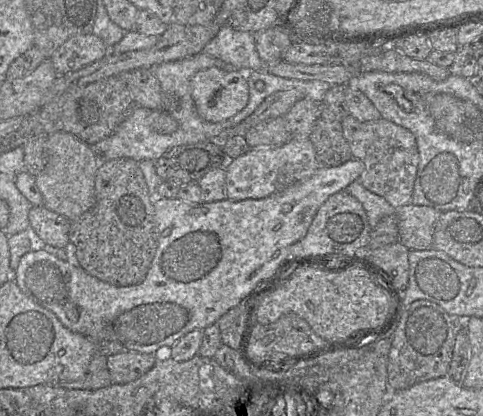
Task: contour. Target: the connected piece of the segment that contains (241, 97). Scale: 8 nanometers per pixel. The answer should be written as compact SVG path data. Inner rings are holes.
M204 69L193 76L190 85L197 113L208 122L218 123L235 116L249 100L245 73L238 69Z

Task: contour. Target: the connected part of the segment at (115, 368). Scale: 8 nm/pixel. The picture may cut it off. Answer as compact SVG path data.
M120 352L107 357L112 384L126 384L147 373L156 363L154 354Z

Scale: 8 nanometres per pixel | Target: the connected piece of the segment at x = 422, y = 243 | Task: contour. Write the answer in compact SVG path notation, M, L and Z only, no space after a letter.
M407 204L396 209L399 242L409 250L432 248L435 224L441 212L427 206Z

